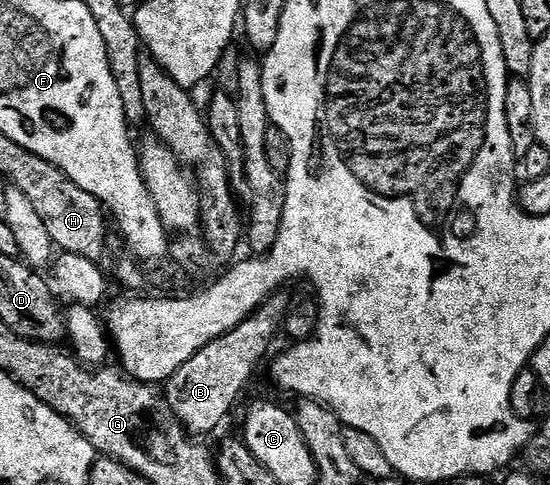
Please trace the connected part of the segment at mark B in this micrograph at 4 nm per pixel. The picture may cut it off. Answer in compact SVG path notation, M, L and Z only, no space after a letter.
M278 291L256 312L243 319L233 330L221 338L207 343L202 350L181 367L163 385L163 400L178 425L190 435L213 433L233 409L237 396L253 377L253 368L265 357L273 336L282 328L290 298Z

